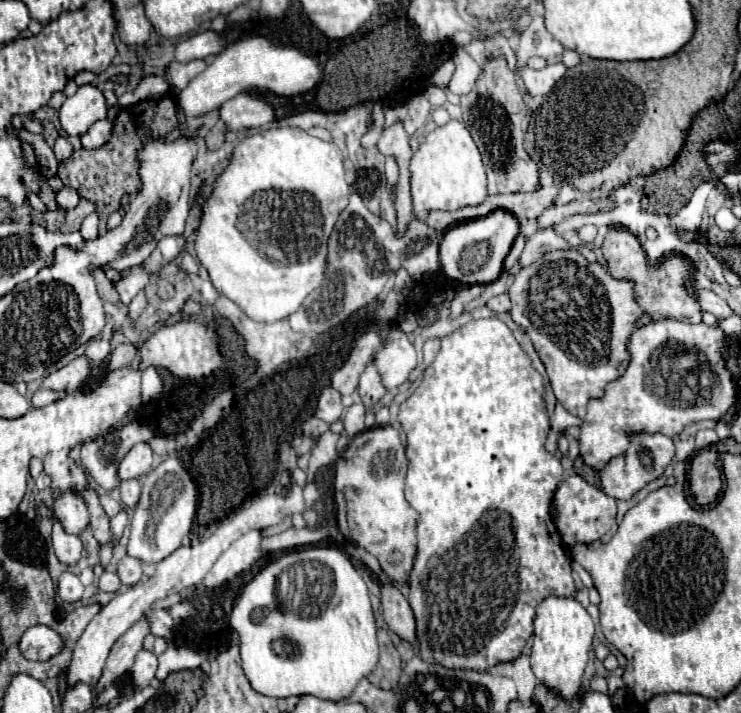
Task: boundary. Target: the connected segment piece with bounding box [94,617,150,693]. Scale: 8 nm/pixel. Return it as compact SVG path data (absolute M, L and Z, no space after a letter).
M140 617L112 647L104 673L100 677L100 681L94 685L94 693L98 693L100 689L104 689L106 685L118 681L134 663L134 655L142 649L142 641L144 637L150 633L150 619L148 617Z

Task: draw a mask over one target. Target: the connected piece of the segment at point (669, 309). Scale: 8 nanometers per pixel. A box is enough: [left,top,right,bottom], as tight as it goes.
[602,227,702,323]

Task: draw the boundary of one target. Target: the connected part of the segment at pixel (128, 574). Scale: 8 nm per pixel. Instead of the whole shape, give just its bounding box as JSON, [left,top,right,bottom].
[116,555,142,585]

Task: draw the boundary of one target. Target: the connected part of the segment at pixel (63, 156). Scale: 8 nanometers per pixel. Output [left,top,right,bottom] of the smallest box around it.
[54,137,72,163]

